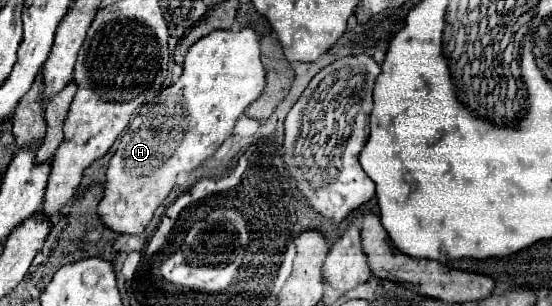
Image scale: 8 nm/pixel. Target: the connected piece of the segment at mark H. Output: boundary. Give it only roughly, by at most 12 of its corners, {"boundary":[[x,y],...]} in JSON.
{"boundary":[[251,28],[197,40],[107,168],[101,220],[145,230],[265,88]]}

